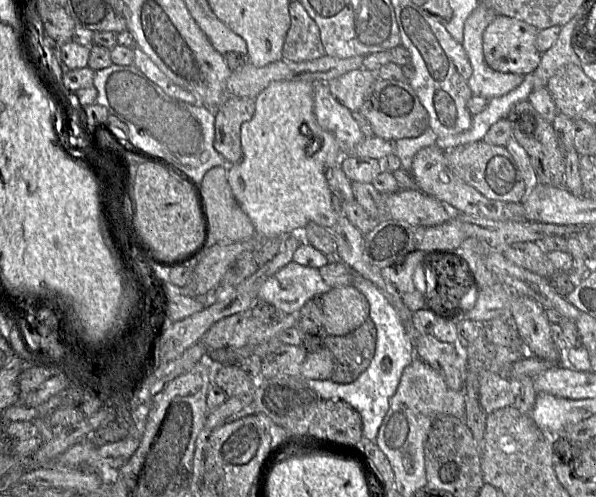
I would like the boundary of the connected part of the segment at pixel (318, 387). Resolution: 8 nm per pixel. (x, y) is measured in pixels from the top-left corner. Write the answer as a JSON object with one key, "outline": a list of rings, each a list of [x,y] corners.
{"outline":[[[355,271],[353,286],[357,288],[369,303],[369,319],[376,327],[376,340],[373,357],[369,367],[353,382],[339,384],[330,379],[315,380],[299,378],[312,389],[319,398],[341,400],[355,408],[362,419],[362,435],[369,441],[375,441],[378,429],[389,409],[391,397],[396,392],[401,375],[406,366],[415,358],[415,348],[395,307],[383,292],[370,280]]]}

